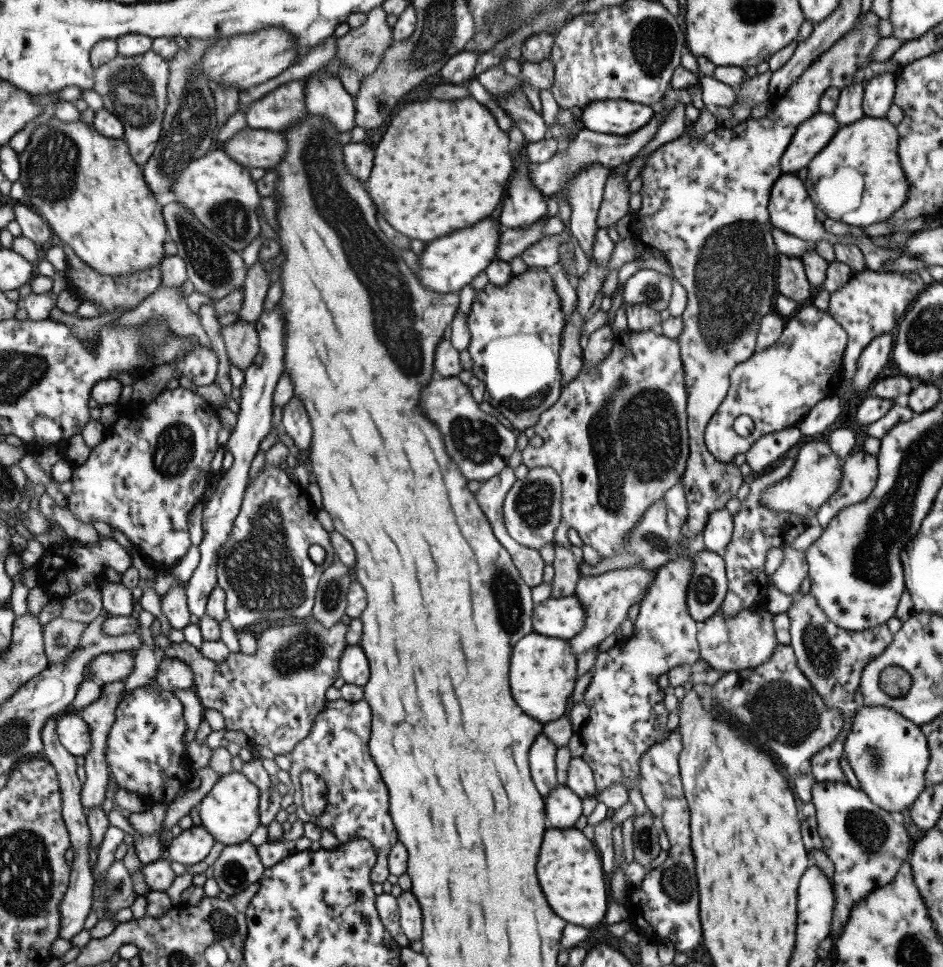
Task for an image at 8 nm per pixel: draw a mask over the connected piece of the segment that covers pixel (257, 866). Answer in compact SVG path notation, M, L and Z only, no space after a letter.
M248 840L225 845L211 868L219 891L228 896L239 896L250 884L257 882L265 870L257 856L256 846Z

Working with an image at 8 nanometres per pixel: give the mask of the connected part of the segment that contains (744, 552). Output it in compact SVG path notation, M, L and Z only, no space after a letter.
M785 460L782 464L767 471L767 474L751 476L746 480L749 485L749 494L740 501L739 510L732 514L732 533L725 546L722 557L724 571L726 572L727 590L719 611L724 617L730 617L739 611L750 607L762 600L766 592L766 575L764 574L764 558L769 548L787 547L792 539L801 534L807 523L801 523L800 516L793 513L785 514L774 512L766 505L760 504L758 499L763 490L779 482L791 470L793 460Z

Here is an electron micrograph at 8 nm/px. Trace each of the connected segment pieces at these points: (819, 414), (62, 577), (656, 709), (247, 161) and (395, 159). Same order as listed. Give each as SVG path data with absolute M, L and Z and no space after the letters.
M823 399L812 406L801 421L794 427L803 436L821 434L824 430L831 430L835 421L838 403L836 400Z
M98 536L97 542L80 543L73 539L62 539L53 546L45 549L41 558L39 558L38 564L35 566L37 569L37 583L36 586L42 588L49 596L62 596L62 598L71 596L74 592L81 590L83 586L92 586L99 589L101 596L100 582L104 578L104 572L107 568L111 568L117 574L123 574L132 564L132 558L130 554L122 548L115 539L111 537Z
M677 545L677 557L656 570L653 582L648 586L645 596L639 602L639 611L633 622L632 633L622 637L622 646L615 644L606 651L599 652L594 662L591 680L583 694L583 703L589 710L581 729L577 731L585 750L580 756L592 770L596 792L600 793L613 782L623 784L630 789L638 778L641 755L660 740L665 740L670 730L667 729L669 711L664 707L664 692L657 684L657 677L678 664L695 665L700 660L696 641L695 621L686 609L686 590L689 575L693 569L693 558L688 557L683 545Z
M245 127L219 144L219 149L237 164L248 168L272 169L286 156L281 132Z
M469 95L455 102L413 102L403 106L391 118L383 138L373 150L375 158L367 180L367 192L391 228L407 238L417 238L427 243L451 234L453 230L469 228L495 210L505 182L510 177L513 161L511 146L507 146L508 135L497 128L493 118L482 104Z

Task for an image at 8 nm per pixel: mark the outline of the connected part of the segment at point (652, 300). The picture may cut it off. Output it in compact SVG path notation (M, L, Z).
M639 269L623 285L622 304L629 306L643 303L655 312L667 308L671 294L671 279L656 270Z

